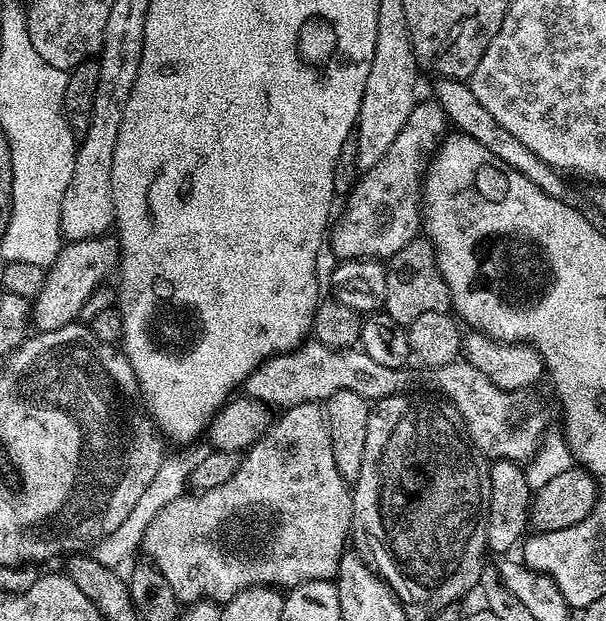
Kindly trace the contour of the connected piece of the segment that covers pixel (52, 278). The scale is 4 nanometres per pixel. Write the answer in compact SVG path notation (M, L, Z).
M104 236L66 243L48 267L43 288L33 300L31 320L34 329L53 332L76 321L88 298L108 281L107 276L114 273L118 262L119 245L114 237Z

